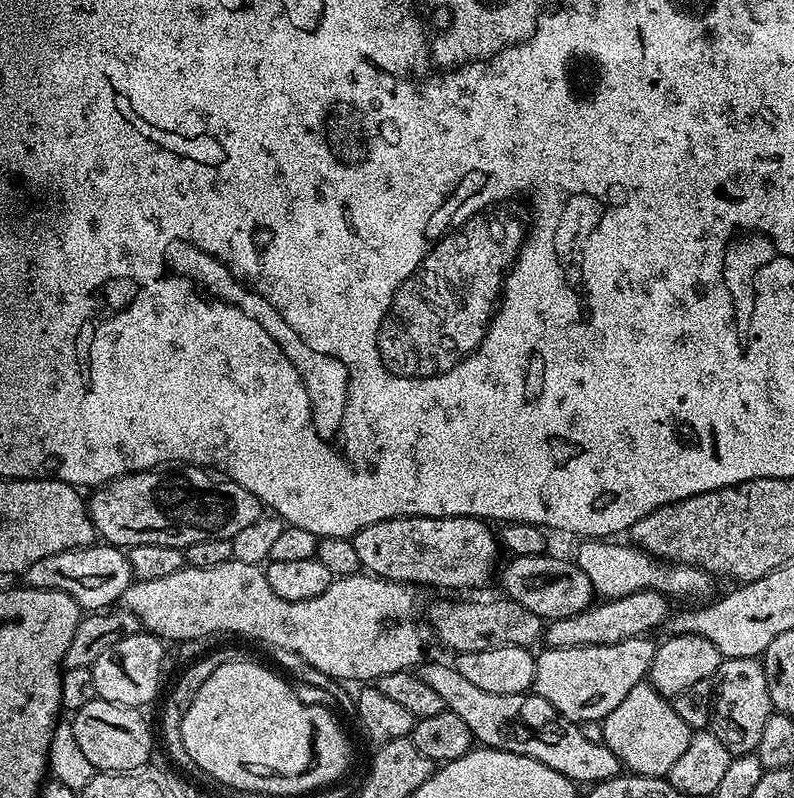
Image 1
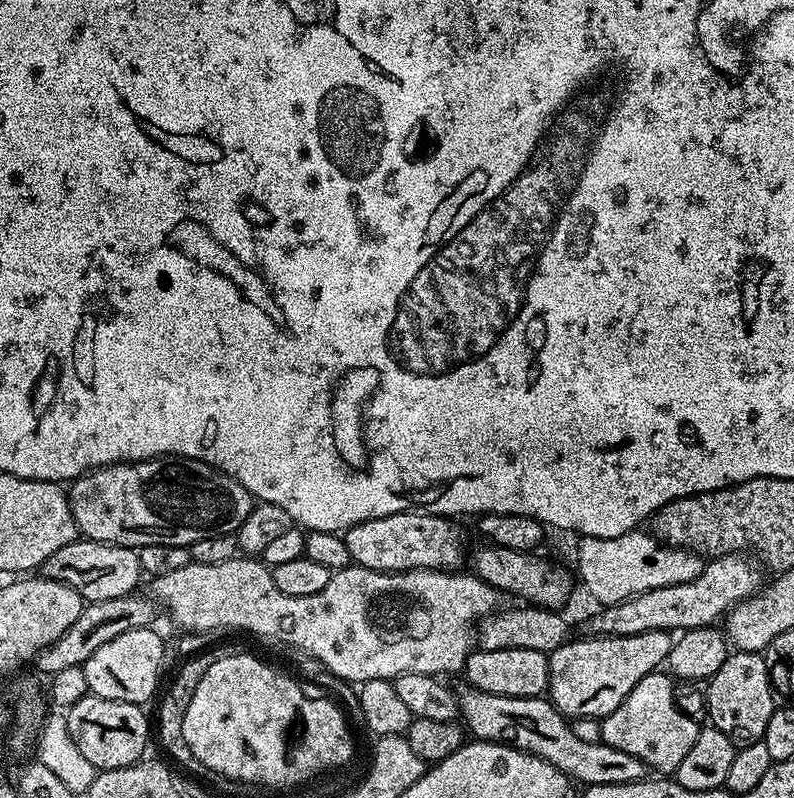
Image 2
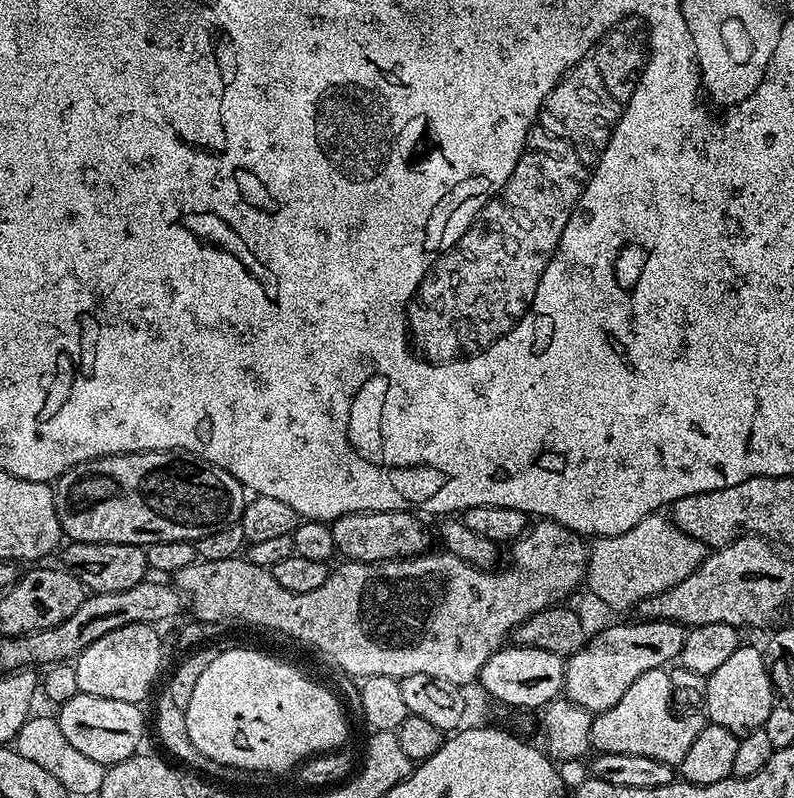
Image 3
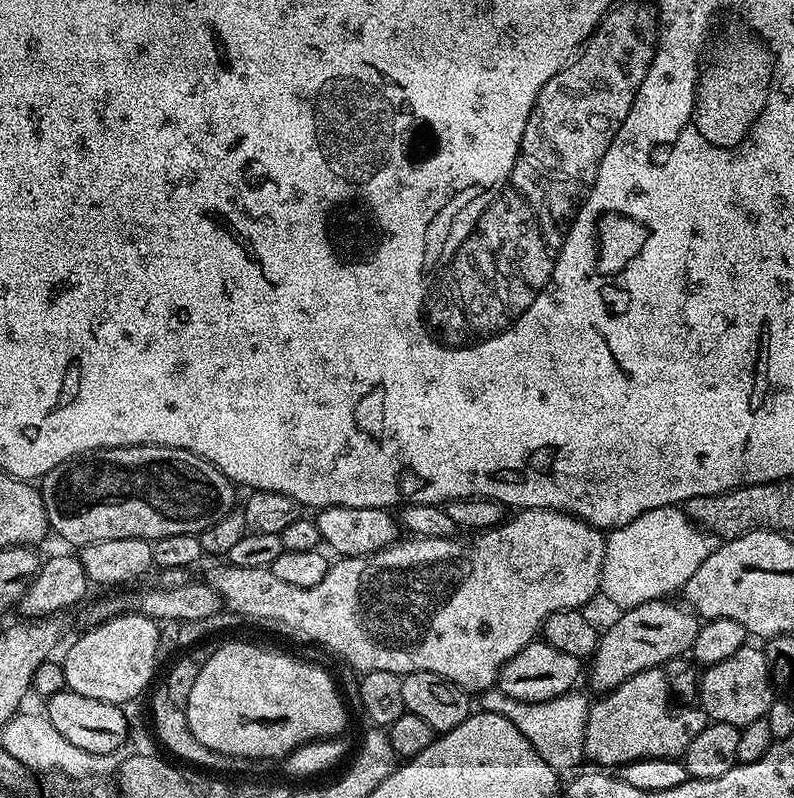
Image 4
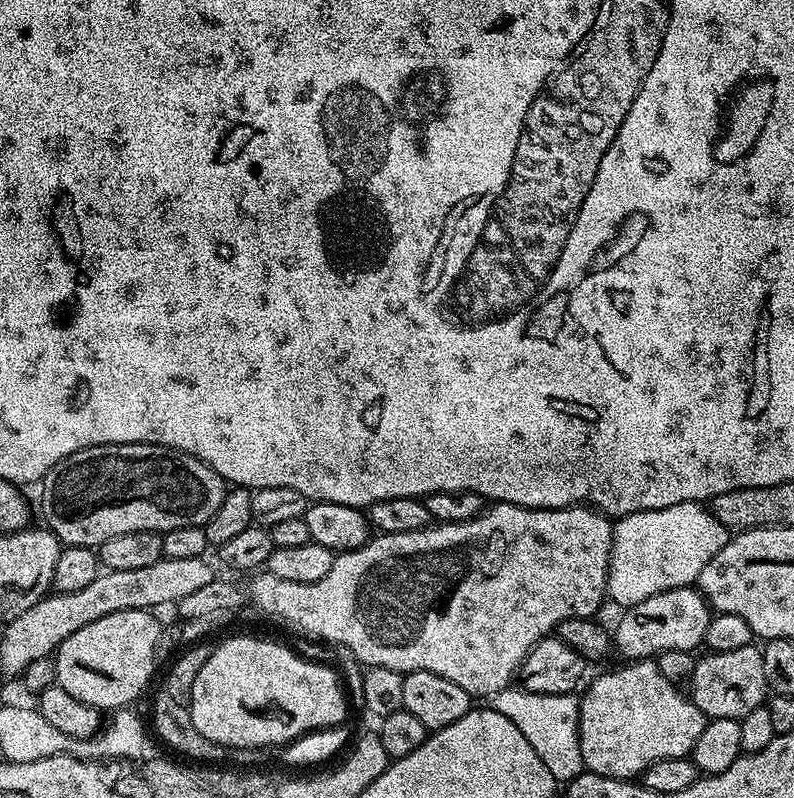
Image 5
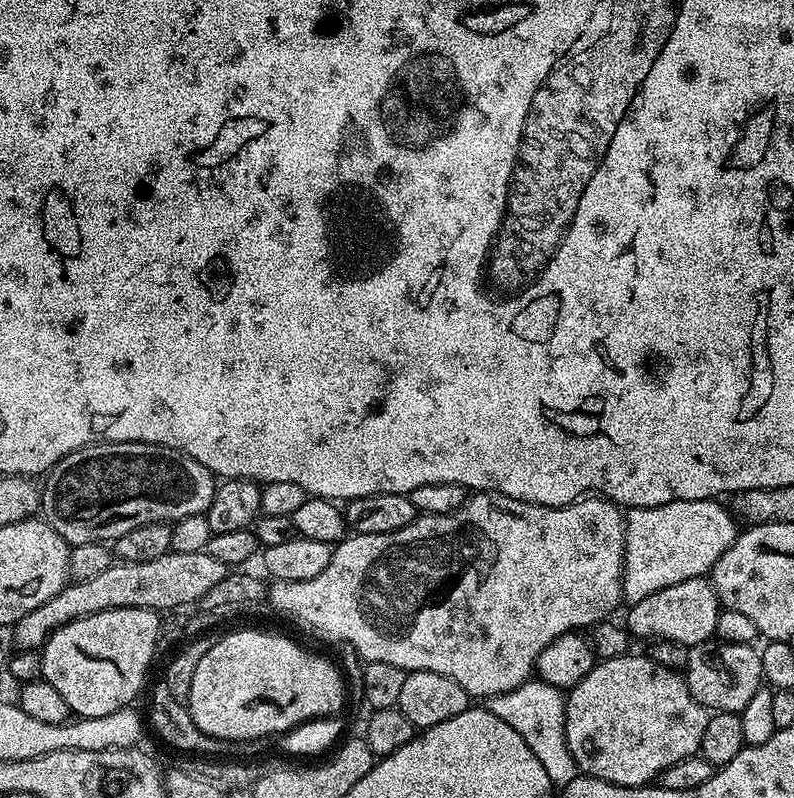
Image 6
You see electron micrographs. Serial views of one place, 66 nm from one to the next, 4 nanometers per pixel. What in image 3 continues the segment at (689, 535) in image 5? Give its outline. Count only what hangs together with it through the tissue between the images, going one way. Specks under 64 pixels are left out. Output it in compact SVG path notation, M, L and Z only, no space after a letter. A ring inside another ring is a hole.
M664 514L642 518L638 526L626 530L626 534L602 536L591 541L588 549L586 588L593 592L608 608L635 609L638 602L670 586L678 586L682 578L690 578L698 566L702 566L706 545L686 534Z

